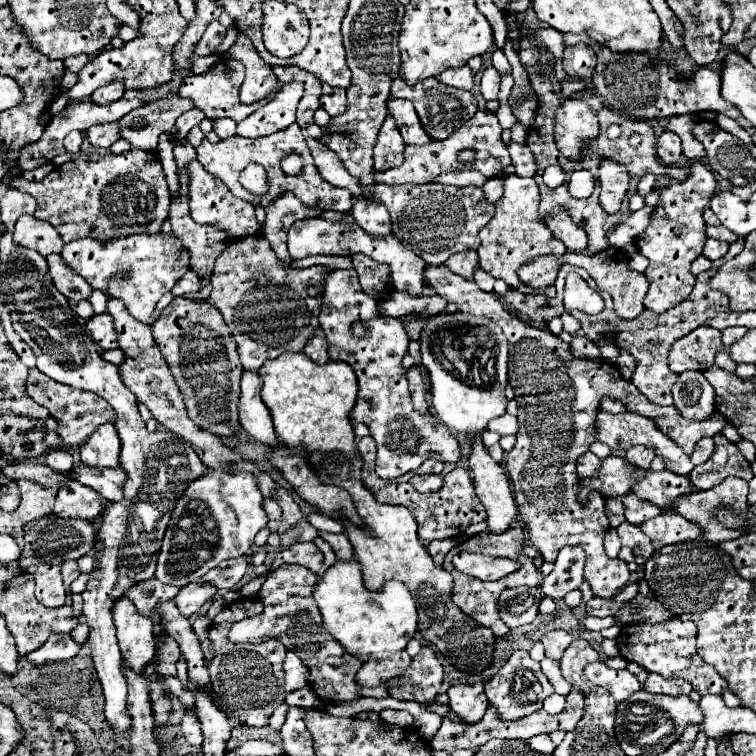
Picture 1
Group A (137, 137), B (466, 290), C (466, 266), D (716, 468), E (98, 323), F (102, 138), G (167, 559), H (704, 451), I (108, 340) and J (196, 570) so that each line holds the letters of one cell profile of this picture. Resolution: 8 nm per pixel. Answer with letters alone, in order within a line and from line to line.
A
B
C
D
E I
F
G J
H

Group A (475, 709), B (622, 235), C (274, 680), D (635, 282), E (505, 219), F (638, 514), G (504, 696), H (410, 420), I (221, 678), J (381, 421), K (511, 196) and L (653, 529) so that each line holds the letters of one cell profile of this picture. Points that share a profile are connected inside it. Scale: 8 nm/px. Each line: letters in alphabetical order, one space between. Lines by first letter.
A
B
C I
D
E K
F
G
H J
L

